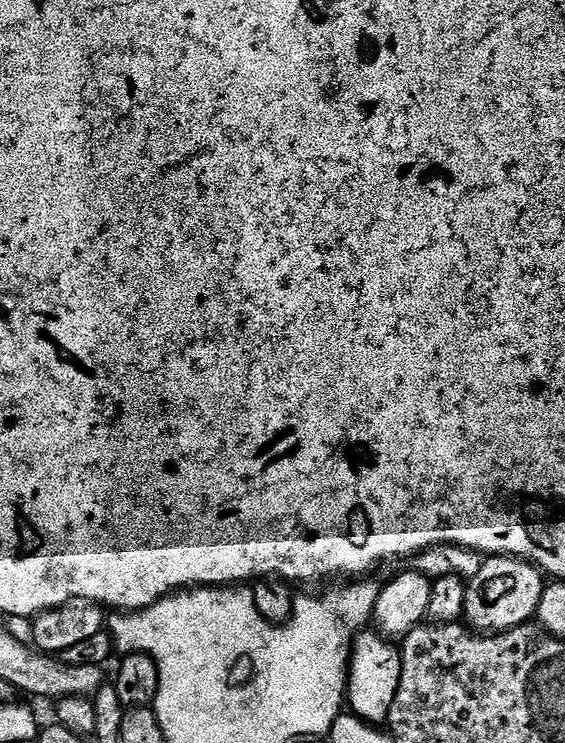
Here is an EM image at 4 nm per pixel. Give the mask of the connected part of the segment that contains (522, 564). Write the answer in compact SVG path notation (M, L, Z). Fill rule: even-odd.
M489 556L476 577L467 581L463 619L480 634L511 632L535 617L545 587L544 573L527 560L519 560L517 556Z

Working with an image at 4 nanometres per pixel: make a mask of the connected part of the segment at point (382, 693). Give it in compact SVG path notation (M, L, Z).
M365 630L356 637L352 646L352 663L348 669L348 694L346 704L365 724L380 726L387 721L390 706L394 706L394 694L398 694L398 682L402 678L402 662L397 645L389 642L379 631Z

